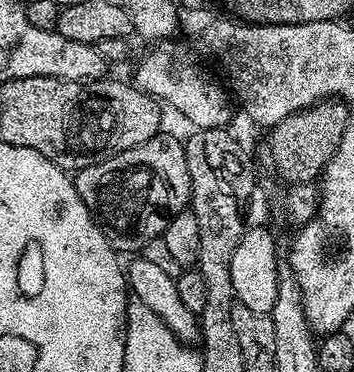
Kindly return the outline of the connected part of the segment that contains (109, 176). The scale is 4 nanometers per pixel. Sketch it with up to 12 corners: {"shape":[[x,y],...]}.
{"shape":[[159,134],[79,168],[115,252],[190,204],[186,145]]}

